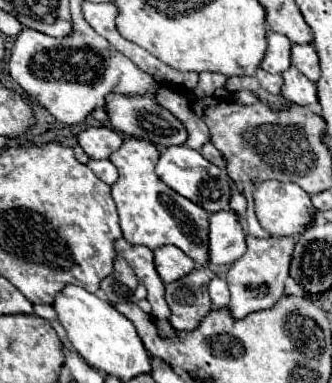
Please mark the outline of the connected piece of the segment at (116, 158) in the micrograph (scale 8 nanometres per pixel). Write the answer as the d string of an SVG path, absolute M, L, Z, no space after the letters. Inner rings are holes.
M127 137L121 149L109 157L109 161L119 171L119 179L111 185L111 195L119 211L123 239L129 243L145 245L149 249L157 249L169 243L179 247L197 265L207 267L207 211L195 207L195 203L191 203L189 199L175 195L175 191L171 191L171 187L167 187L155 175L157 159L159 151L155 149L155 145L131 137Z

